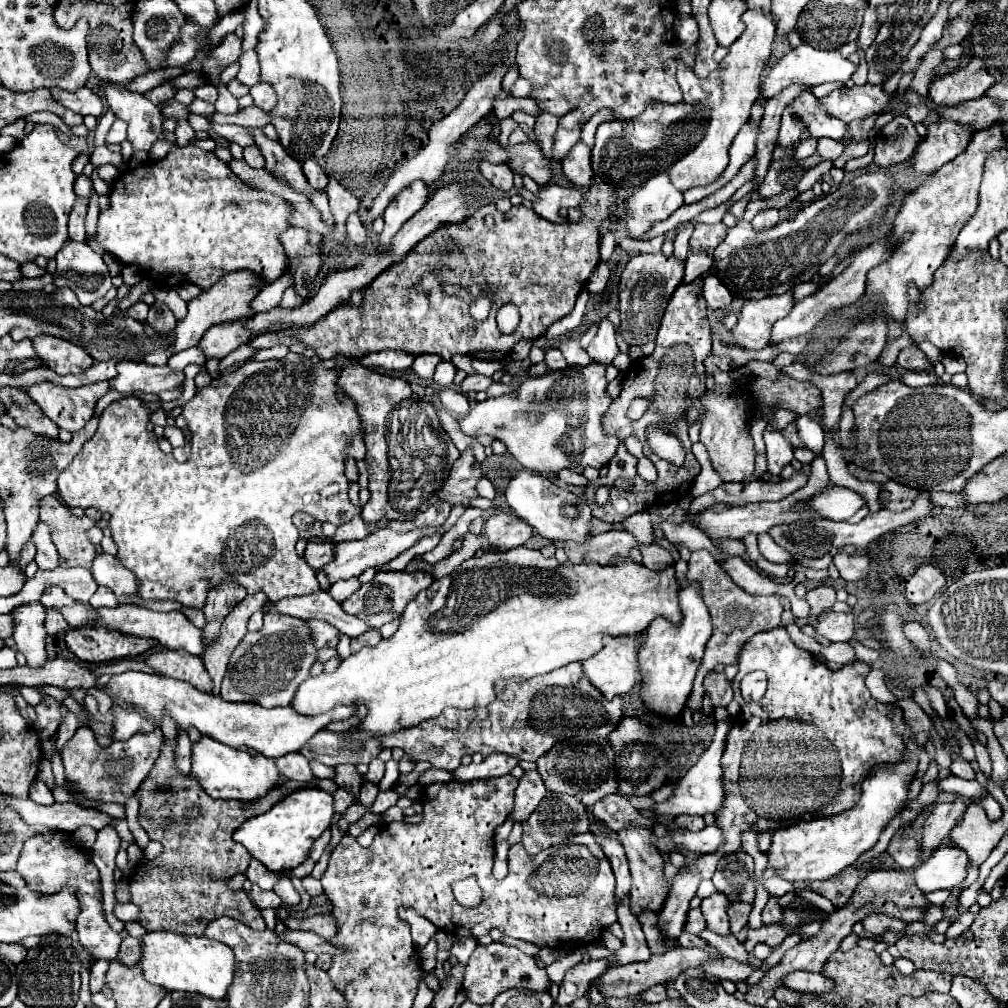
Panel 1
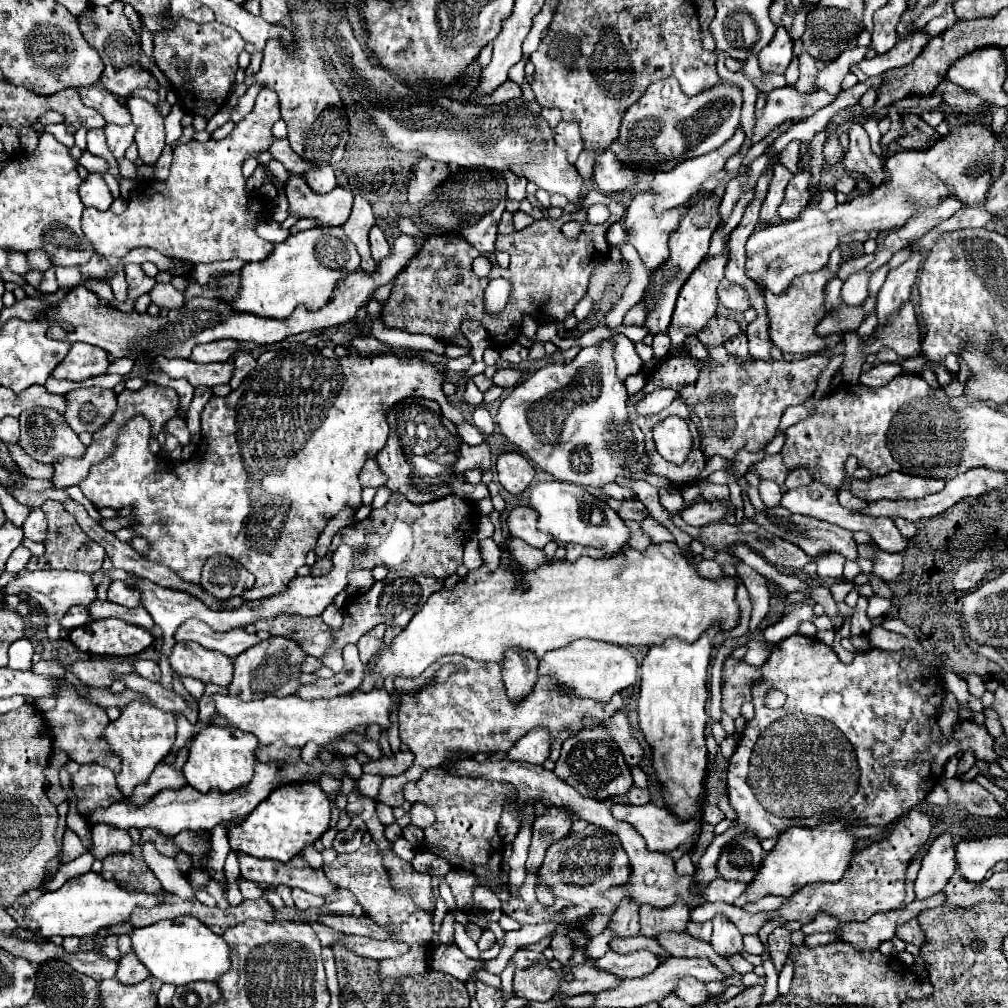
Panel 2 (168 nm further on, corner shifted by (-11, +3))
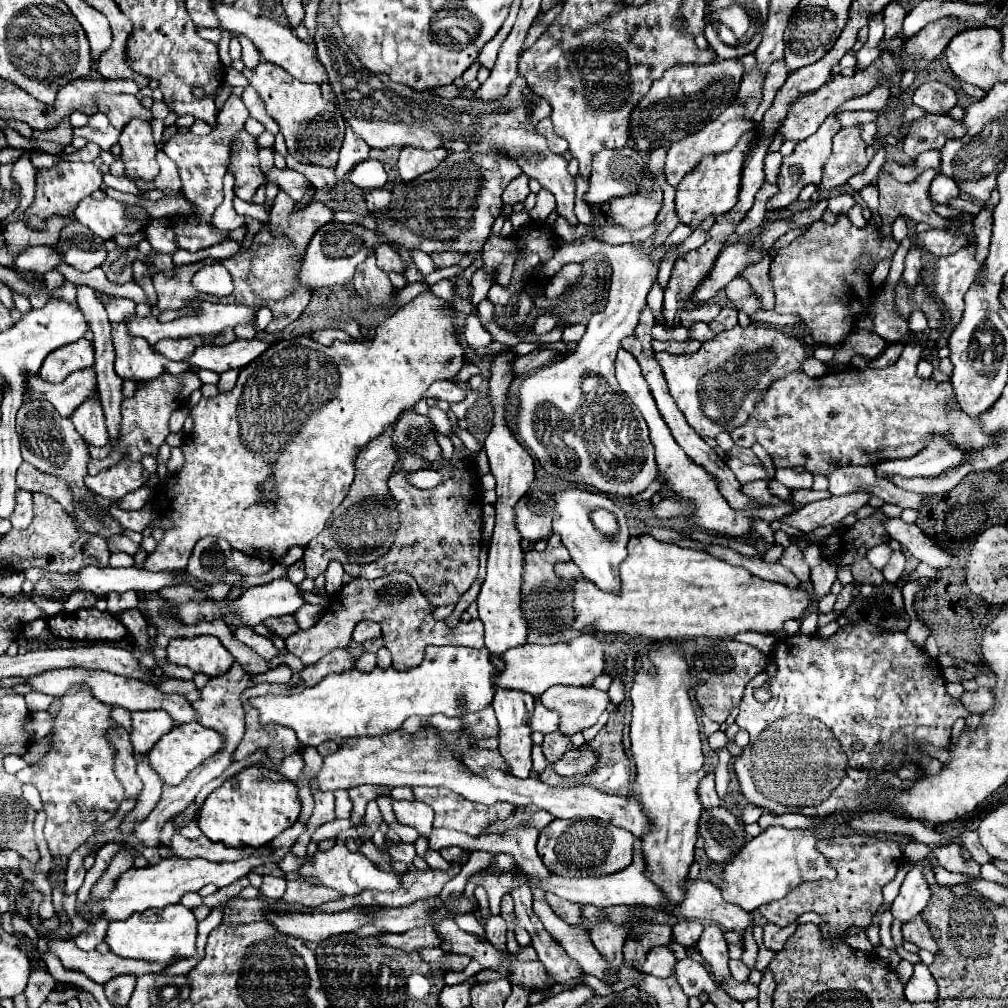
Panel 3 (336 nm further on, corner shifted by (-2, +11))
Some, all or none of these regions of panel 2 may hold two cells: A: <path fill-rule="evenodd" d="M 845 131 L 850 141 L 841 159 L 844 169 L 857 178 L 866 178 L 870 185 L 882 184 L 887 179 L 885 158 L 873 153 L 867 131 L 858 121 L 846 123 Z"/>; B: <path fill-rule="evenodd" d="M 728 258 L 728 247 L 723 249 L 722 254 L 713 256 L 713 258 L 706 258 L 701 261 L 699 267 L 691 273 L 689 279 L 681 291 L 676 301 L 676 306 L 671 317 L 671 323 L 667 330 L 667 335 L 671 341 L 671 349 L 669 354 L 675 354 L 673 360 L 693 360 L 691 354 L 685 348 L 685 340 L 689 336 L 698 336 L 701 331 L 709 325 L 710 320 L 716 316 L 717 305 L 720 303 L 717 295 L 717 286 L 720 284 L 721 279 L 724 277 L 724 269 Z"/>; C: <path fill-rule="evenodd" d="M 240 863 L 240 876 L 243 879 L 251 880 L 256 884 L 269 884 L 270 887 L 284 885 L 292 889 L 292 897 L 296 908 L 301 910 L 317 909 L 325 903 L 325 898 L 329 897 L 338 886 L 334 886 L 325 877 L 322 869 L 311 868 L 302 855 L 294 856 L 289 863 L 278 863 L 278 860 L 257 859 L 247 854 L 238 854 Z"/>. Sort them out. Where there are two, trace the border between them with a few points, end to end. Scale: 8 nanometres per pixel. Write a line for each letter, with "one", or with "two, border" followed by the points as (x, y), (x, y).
A: one
B: one
C: two, border (292, 889), (296, 886), (302, 890), (321, 895), (324, 898)

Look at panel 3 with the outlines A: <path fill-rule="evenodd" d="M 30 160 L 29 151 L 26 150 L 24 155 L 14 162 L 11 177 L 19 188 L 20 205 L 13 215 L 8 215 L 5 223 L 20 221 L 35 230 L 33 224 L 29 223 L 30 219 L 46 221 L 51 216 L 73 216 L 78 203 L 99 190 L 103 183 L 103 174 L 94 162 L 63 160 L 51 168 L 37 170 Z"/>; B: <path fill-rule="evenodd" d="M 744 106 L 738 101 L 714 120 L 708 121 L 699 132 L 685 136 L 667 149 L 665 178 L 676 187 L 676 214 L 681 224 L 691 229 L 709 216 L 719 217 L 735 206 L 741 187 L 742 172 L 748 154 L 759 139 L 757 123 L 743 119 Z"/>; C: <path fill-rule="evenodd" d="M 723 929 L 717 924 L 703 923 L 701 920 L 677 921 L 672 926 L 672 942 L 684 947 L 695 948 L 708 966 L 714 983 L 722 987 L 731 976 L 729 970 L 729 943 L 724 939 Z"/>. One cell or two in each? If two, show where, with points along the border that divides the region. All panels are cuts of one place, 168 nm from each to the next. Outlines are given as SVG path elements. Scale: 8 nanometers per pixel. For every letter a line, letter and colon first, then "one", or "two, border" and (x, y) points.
A: two, border (37, 170), (31, 202), (18, 215), (13, 215)
B: two, border (754, 122), (738, 138), (734, 147), (722, 153), (707, 154), (676, 186)
C: two, border (705, 923), (700, 935), (694, 947)

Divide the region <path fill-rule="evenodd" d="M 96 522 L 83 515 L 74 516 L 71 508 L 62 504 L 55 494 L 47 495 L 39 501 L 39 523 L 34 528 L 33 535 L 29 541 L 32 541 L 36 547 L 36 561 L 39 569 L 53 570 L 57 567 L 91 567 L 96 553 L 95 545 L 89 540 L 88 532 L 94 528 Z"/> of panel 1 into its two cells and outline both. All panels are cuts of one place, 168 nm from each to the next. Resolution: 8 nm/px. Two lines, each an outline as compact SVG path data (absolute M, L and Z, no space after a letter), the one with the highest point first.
M52 494L39 501L39 522L49 527L54 546L58 550L59 567L91 567L97 555L88 532L96 526L95 521L86 515L74 516L71 508Z
M39 522L37 524L29 541L32 541L36 547L36 556L33 561L36 561L39 569L57 569L60 562L58 550L57 547L54 546L49 527L47 527L45 523Z

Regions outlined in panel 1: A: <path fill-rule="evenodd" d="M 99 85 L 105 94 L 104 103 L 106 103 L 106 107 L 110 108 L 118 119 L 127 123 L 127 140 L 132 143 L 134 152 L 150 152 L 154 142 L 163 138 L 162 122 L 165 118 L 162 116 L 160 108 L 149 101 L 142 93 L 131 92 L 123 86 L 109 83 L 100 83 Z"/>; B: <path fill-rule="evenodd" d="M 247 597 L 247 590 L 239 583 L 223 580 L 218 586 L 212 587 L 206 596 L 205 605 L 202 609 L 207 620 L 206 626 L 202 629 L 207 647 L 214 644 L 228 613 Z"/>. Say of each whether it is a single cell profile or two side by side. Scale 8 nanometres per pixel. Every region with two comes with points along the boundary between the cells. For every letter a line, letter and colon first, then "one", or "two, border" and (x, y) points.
A: one
B: one

